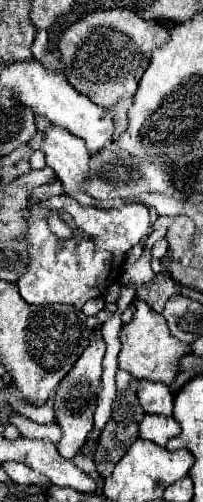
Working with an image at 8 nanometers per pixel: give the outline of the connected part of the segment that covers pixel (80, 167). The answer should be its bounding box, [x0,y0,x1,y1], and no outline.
[40,125,90,194]

